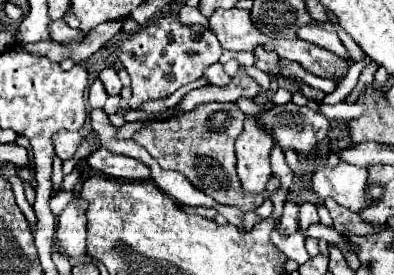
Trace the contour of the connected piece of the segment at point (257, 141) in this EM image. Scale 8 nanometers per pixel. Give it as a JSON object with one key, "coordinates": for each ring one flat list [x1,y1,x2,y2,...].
{"coordinates":[[254,118,244,120,244,130,236,138,236,158,238,158,238,176,242,180,244,192,260,194,266,188,270,178,270,148,272,136,266,130,256,126]]}

